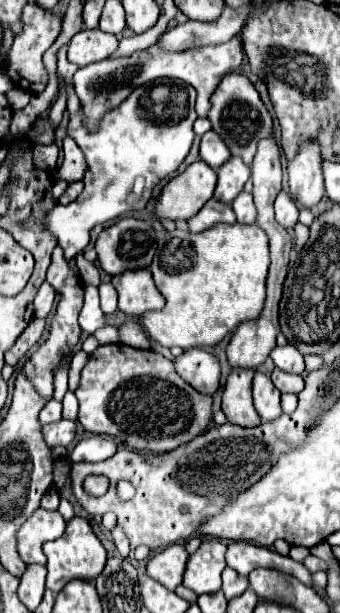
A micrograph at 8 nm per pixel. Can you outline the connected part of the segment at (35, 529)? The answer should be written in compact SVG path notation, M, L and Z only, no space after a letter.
M38 507L32 517L18 529L16 533L16 549L20 559L26 565L46 565L46 557L42 553L42 543L50 539L58 539L64 533L66 521L58 511L46 511Z

